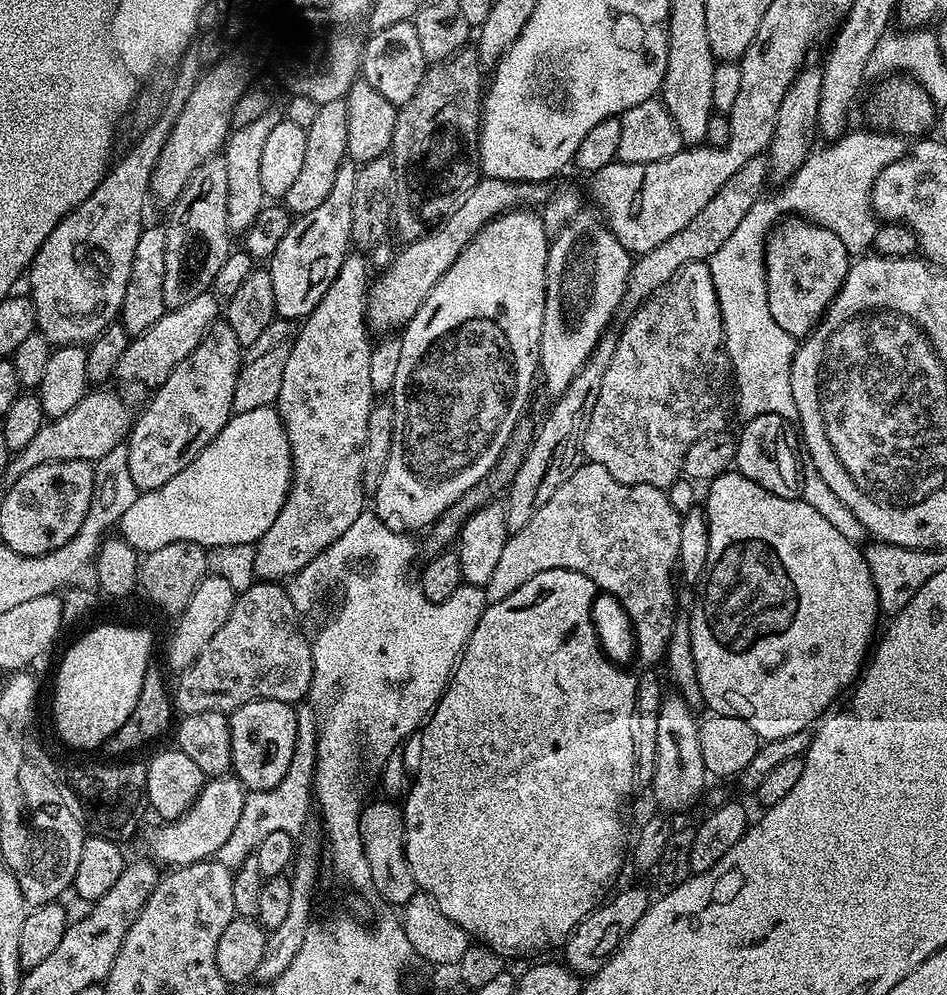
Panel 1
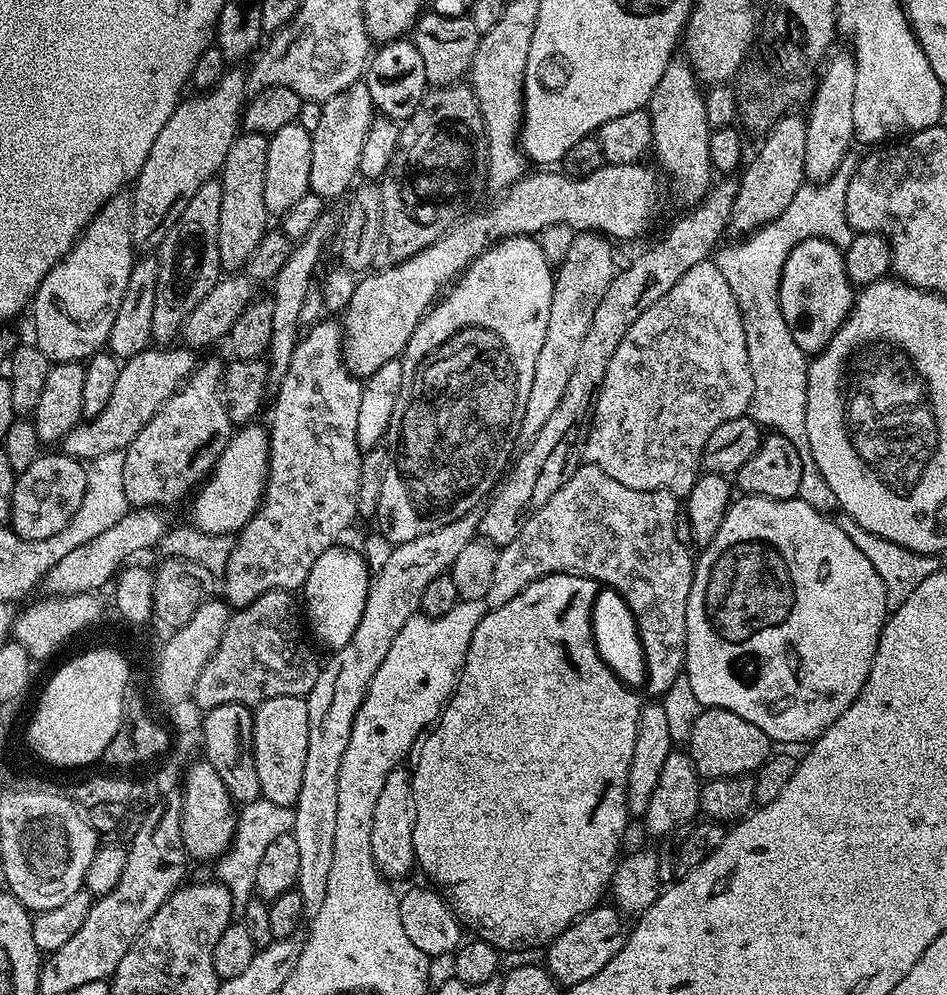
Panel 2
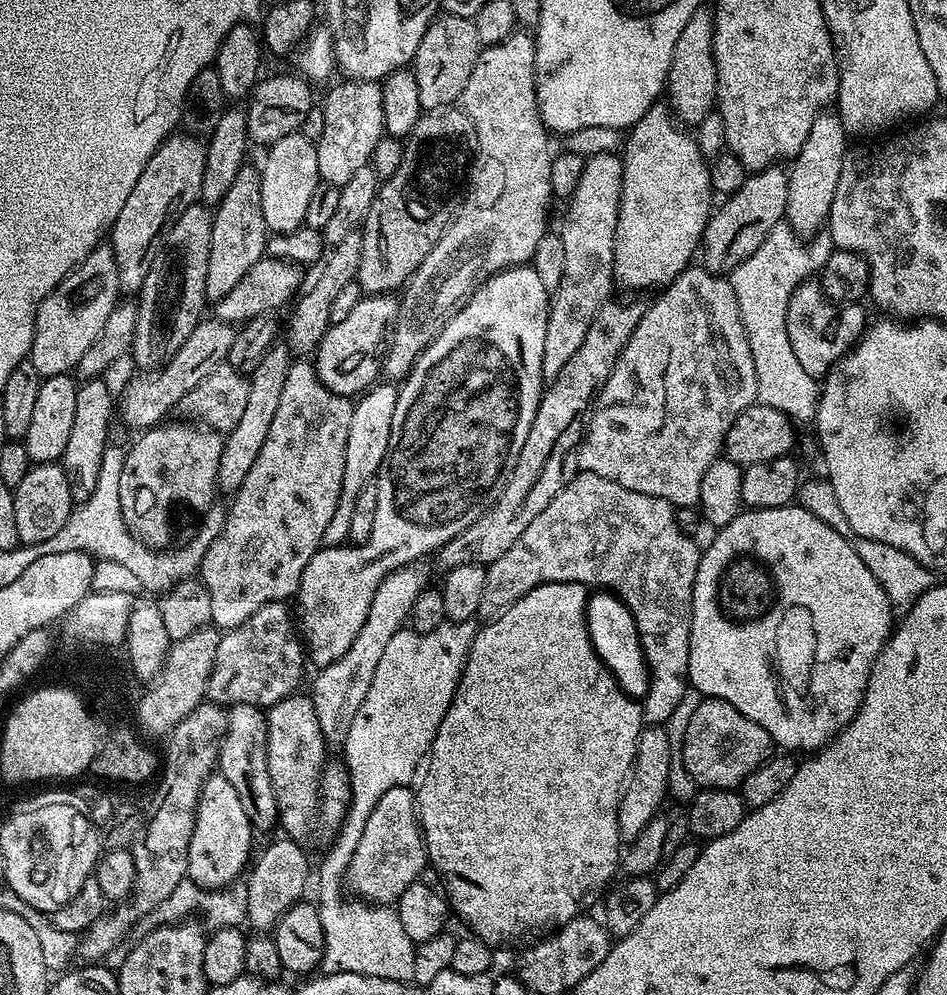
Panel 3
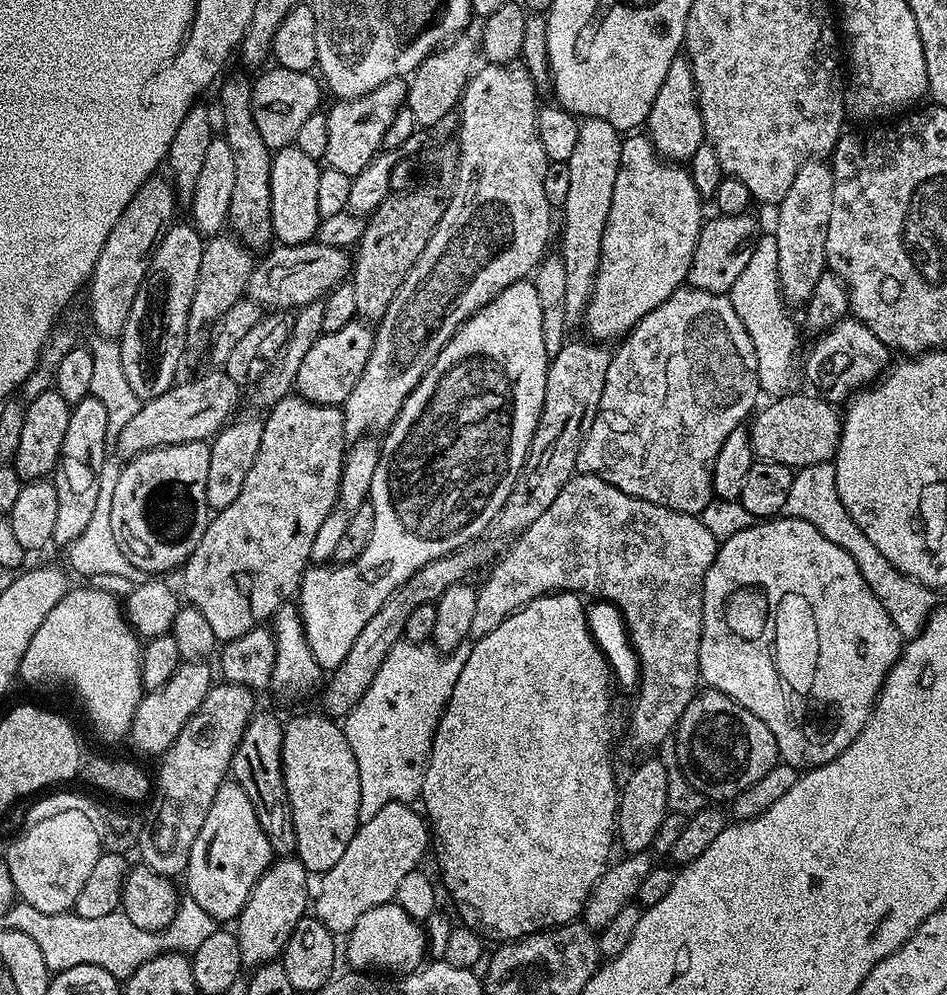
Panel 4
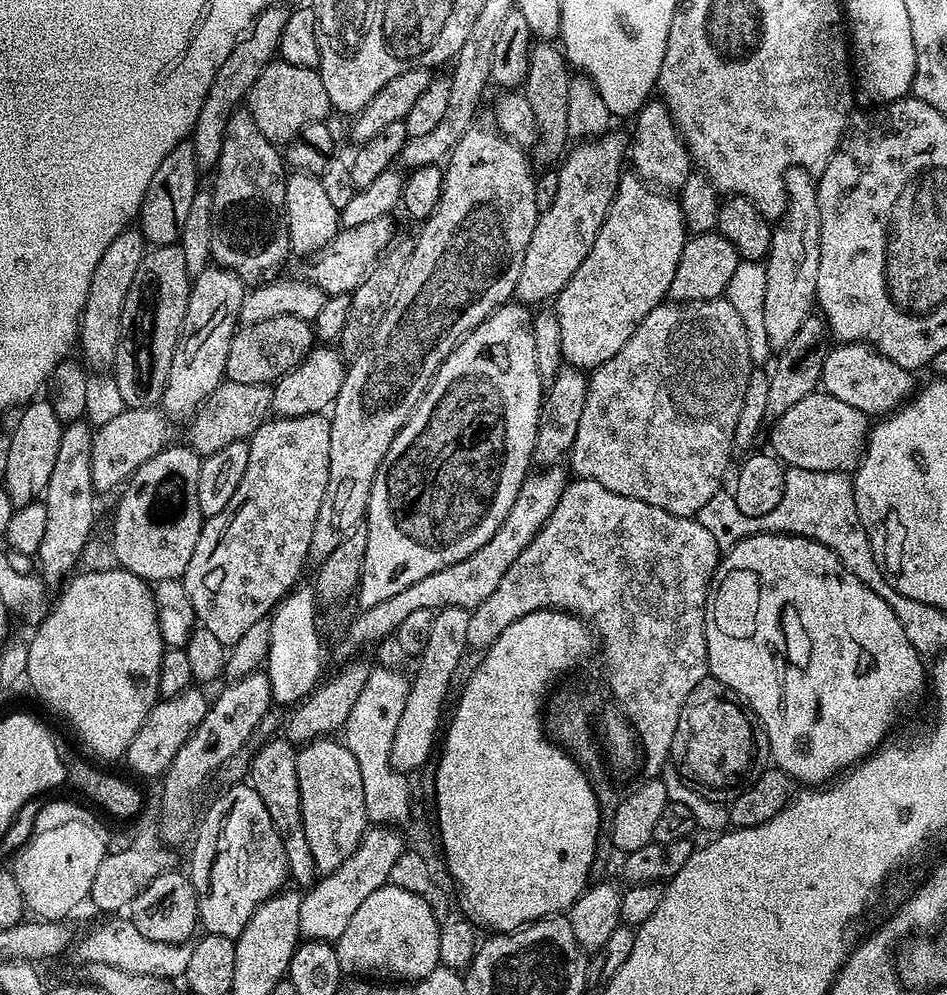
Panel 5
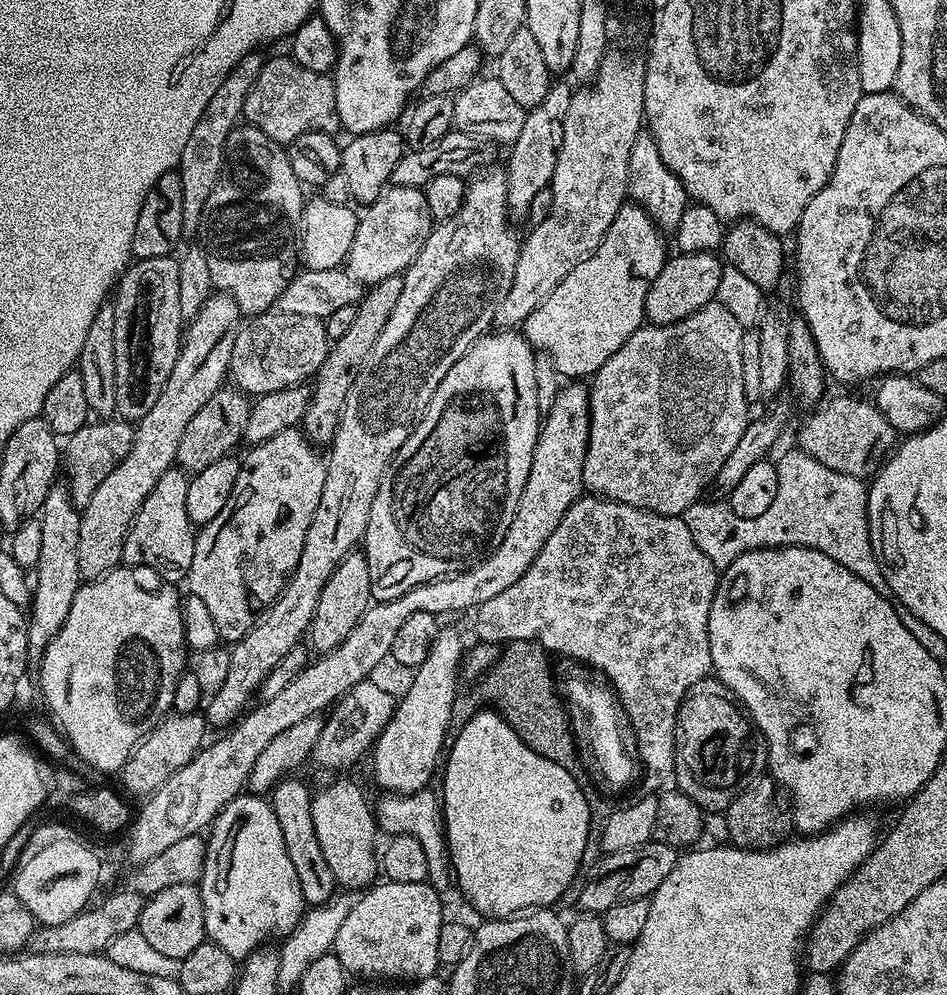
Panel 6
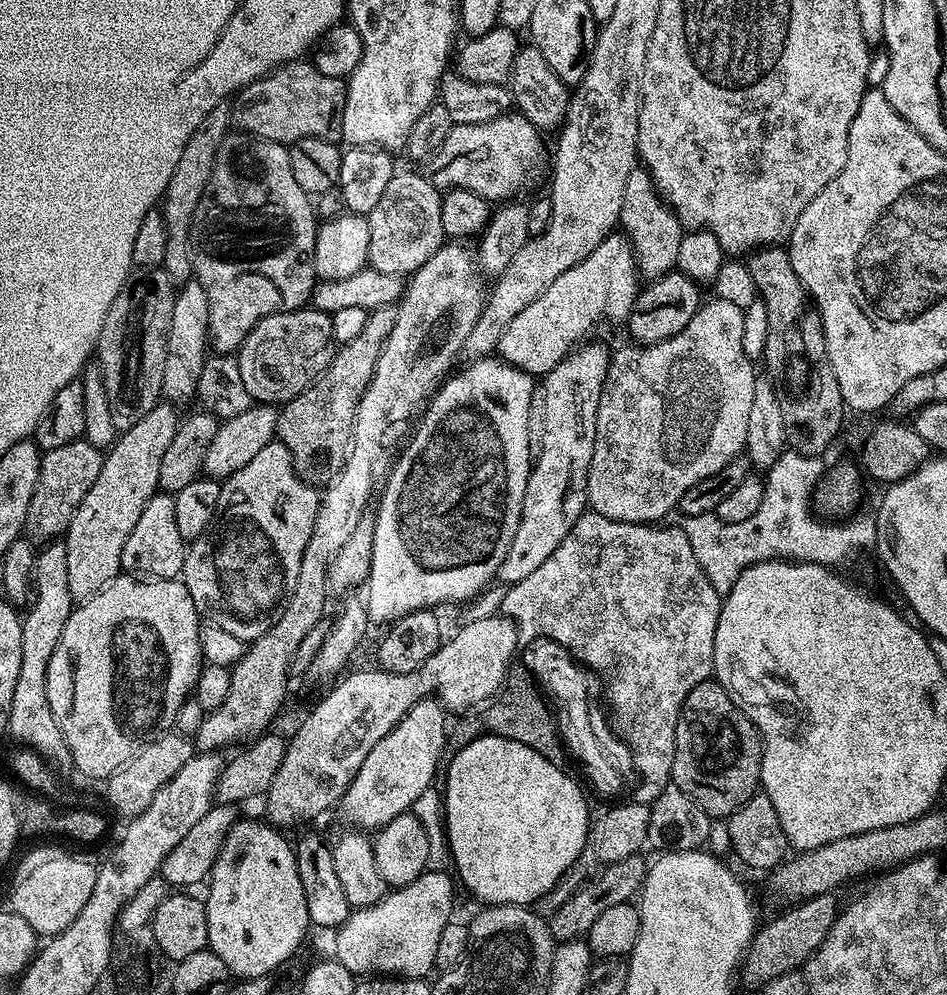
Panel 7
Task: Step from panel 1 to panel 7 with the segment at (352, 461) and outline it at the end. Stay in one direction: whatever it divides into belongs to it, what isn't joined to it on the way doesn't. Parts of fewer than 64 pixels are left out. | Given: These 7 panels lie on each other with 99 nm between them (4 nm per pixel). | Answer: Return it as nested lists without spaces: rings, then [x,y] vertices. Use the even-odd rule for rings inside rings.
[[[279,442],[262,446],[258,455],[246,462],[242,470],[227,477],[220,485],[218,506],[210,526],[199,538],[191,541],[184,557],[182,579],[186,590],[190,590],[190,598],[194,598],[197,612],[209,621],[218,621],[222,630],[234,634],[234,638],[245,642],[258,639],[292,597],[298,582],[298,570],[302,567],[302,554],[306,542],[310,542],[320,509],[320,498],[321,493],[292,469],[290,450]],[[220,612],[228,616],[220,617]]]

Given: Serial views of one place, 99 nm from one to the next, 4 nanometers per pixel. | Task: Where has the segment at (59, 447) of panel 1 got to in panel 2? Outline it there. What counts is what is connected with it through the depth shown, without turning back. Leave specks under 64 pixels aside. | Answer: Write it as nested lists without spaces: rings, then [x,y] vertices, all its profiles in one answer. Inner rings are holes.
[[[152,346],[148,351],[132,356],[123,361],[118,374],[118,382],[114,385],[114,394],[110,394],[110,402],[93,420],[81,422],[64,435],[62,452],[81,462],[90,462],[94,458],[102,458],[102,454],[123,452],[134,442],[134,438],[154,418],[154,414],[184,384],[184,381],[196,371],[198,356],[187,346]]]

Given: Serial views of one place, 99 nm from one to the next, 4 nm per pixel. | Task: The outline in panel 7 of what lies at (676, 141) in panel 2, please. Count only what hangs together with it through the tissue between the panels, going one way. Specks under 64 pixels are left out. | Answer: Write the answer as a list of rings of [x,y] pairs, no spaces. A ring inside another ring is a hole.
[[[613,231],[612,235],[604,237],[603,242],[586,259],[578,262],[578,266],[570,266],[566,274],[558,274],[558,278],[554,278],[554,282],[550,282],[550,286],[546,286],[546,290],[538,294],[538,298],[530,302],[530,306],[526,306],[526,310],[521,310],[514,322],[510,322],[510,326],[506,326],[500,339],[499,359],[521,368],[533,378],[547,376],[548,372],[557,368],[581,341],[591,337],[588,335],[595,330],[600,319],[627,321],[633,306],[636,305],[636,280],[638,281],[638,269],[632,243],[623,231]]]

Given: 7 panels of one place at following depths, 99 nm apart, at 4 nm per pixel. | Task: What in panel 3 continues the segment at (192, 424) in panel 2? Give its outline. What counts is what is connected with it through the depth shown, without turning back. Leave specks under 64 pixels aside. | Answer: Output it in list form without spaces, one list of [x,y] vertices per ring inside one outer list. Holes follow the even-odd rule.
[[[169,422],[161,423],[155,428],[147,429],[132,444],[132,449],[129,447],[124,454],[124,465],[122,466],[122,474],[118,482],[118,498],[122,506],[122,518],[126,522],[129,532],[132,533],[136,539],[141,540],[146,546],[151,548],[171,548],[183,541],[185,538],[191,537],[194,529],[199,525],[200,521],[204,519],[209,508],[213,507],[215,496],[218,496],[218,489],[216,487],[216,479],[218,478],[218,458],[222,458],[222,446],[224,445],[224,436],[219,432],[211,431],[203,426],[193,426],[188,422],[180,422],[184,424],[168,424]]]

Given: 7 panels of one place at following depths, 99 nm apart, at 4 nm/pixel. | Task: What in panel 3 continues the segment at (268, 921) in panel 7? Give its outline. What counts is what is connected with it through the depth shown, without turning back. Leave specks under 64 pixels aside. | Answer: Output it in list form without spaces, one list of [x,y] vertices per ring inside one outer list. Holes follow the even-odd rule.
[[[213,774],[200,791],[200,804],[196,808],[194,822],[194,838],[190,838],[187,879],[193,880],[191,883],[195,887],[209,890],[219,890],[237,883],[242,873],[249,867],[250,857],[253,855],[252,835],[254,835],[252,823],[250,818],[246,818],[246,810],[242,810],[242,801],[238,799],[234,786],[230,786],[230,782],[226,782],[224,776]]]

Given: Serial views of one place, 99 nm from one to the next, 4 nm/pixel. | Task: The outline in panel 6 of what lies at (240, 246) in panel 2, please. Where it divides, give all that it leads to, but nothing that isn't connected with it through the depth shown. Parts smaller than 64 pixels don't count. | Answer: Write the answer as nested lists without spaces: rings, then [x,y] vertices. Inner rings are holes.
[[[212,294],[196,316],[187,321],[186,331],[178,345],[174,370],[170,370],[170,378],[166,378],[166,386],[162,386],[158,402],[150,406],[141,420],[135,421],[130,452],[122,462],[118,462],[118,466],[114,466],[114,470],[110,470],[110,474],[106,474],[90,502],[86,502],[80,512],[76,553],[78,570],[85,581],[105,576],[123,561],[128,528],[142,502],[146,502],[146,494],[150,494],[158,478],[176,464],[178,442],[182,442],[182,434],[190,418],[194,418],[194,414],[198,414],[198,410],[202,410],[202,406],[206,406],[206,402],[210,402],[212,395],[225,383],[234,338],[241,327],[242,313],[236,303],[223,294]]]

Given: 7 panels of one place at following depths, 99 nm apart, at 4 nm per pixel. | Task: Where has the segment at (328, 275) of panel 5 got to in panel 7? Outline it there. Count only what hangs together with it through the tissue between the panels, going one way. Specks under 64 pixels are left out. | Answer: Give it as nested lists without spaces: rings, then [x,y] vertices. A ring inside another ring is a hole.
[[[397,171],[390,178],[378,206],[367,215],[370,234],[368,235],[368,262],[382,274],[394,274],[401,278],[411,277],[446,243],[442,230],[441,189],[432,185],[427,175],[416,172]]]

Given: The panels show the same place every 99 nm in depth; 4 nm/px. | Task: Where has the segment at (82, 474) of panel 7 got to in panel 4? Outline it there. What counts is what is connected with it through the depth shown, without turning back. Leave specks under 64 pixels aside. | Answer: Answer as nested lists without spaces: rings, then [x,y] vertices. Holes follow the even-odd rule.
[[[212,370],[189,384],[177,382],[166,394],[158,394],[158,398],[145,400],[134,418],[123,427],[114,441],[115,455],[121,461],[132,460],[151,448],[160,448],[163,444],[181,444],[202,440],[211,441],[221,428],[233,419],[232,411],[240,400],[241,385],[235,384],[223,370]]]

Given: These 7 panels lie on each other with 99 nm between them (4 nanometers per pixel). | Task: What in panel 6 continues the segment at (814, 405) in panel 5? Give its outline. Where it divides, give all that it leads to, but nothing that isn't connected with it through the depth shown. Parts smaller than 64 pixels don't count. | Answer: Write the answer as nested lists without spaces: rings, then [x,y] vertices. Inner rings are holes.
[[[836,396],[833,400],[825,399],[809,412],[812,413],[800,424],[798,447],[810,454],[810,458],[822,462],[822,466],[838,470],[838,474],[871,477],[880,471],[880,465],[888,459],[898,443],[898,434],[871,399]]]

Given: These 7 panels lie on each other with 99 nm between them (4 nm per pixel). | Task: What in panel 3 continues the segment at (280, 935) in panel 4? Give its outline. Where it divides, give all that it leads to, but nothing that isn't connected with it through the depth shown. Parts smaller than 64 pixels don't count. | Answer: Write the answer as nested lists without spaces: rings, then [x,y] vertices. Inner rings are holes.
[[[279,838],[273,844],[268,844],[255,857],[250,871],[246,876],[248,893],[246,906],[248,907],[249,925],[253,924],[255,931],[260,934],[275,929],[276,923],[286,914],[290,906],[301,903],[304,887],[308,884],[308,856],[303,847],[296,841]]]

